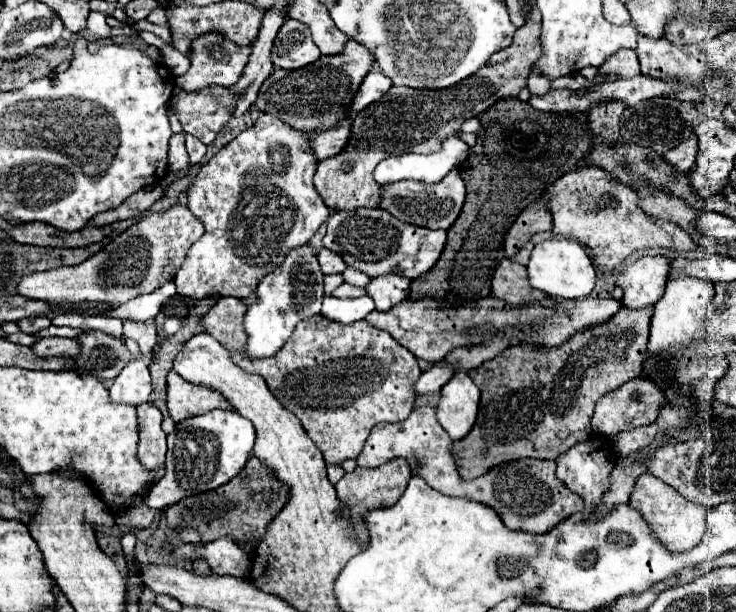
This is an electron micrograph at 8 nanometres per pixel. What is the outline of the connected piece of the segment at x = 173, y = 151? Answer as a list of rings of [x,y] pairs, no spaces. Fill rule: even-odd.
[[[185,132],[173,134],[171,142],[169,142],[169,170],[183,170],[189,164],[191,162],[189,162],[187,150],[185,150]]]

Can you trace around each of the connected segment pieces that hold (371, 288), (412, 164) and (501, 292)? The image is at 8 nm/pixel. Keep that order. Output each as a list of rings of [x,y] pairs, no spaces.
[[[387,274],[387,276],[373,278],[367,286],[367,294],[375,300],[377,310],[387,312],[409,296],[409,286],[411,280],[401,278],[397,274]]]
[[[453,134],[443,142],[443,148],[433,154],[415,156],[403,154],[383,160],[375,168],[375,180],[379,184],[393,184],[399,180],[417,180],[425,184],[437,184],[449,170],[461,167],[468,156],[469,146]]]
[[[503,258],[501,264],[495,268],[495,274],[491,280],[491,294],[509,304],[525,304],[547,296],[547,294],[541,294],[539,290],[533,290],[529,286],[525,266],[509,258]]]

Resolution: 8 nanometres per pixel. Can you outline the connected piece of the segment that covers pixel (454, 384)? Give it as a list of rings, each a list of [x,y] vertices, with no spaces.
[[[457,372],[443,388],[437,406],[437,418],[441,426],[453,436],[453,440],[463,438],[477,418],[479,408],[479,388],[467,372]]]

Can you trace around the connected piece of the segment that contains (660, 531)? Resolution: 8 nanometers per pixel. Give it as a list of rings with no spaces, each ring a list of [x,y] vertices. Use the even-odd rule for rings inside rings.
[[[641,474],[633,486],[629,506],[639,510],[639,514],[645,518],[645,522],[651,526],[657,540],[671,552],[681,554],[693,550],[693,502],[685,500],[675,488],[661,482],[659,478],[653,478],[651,474]]]

